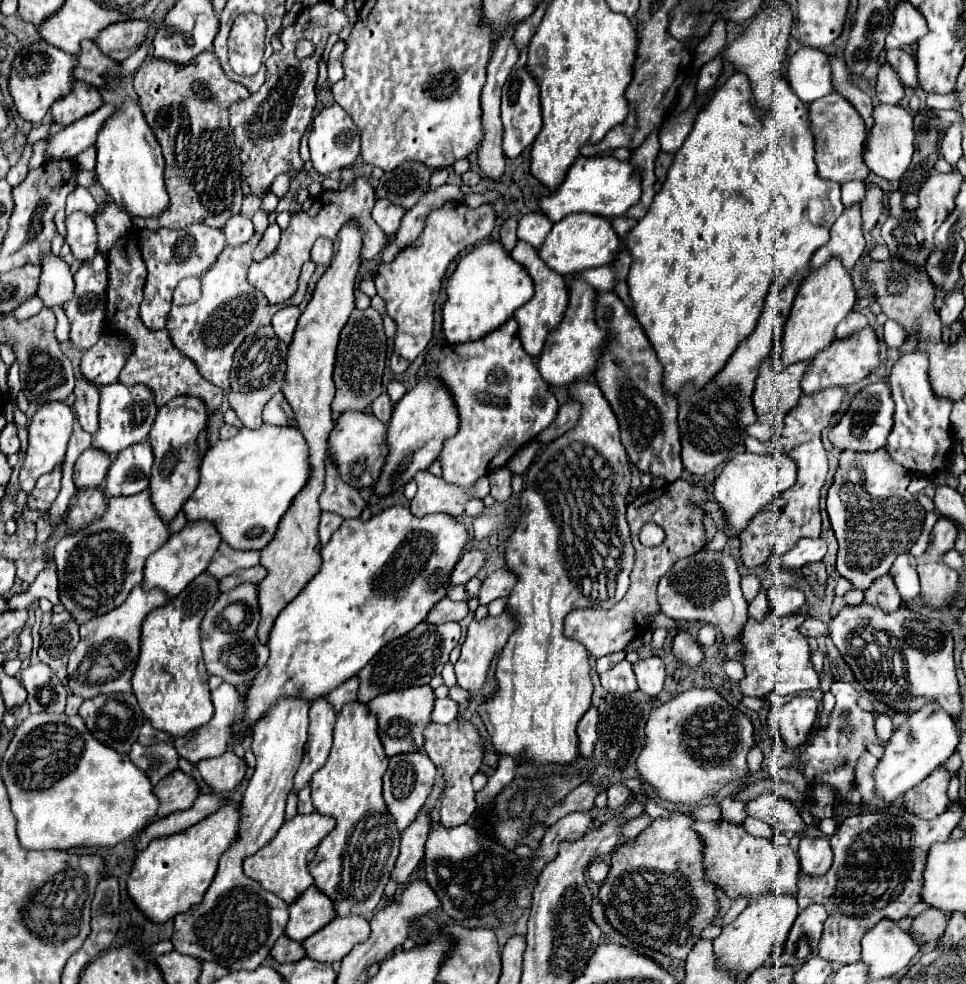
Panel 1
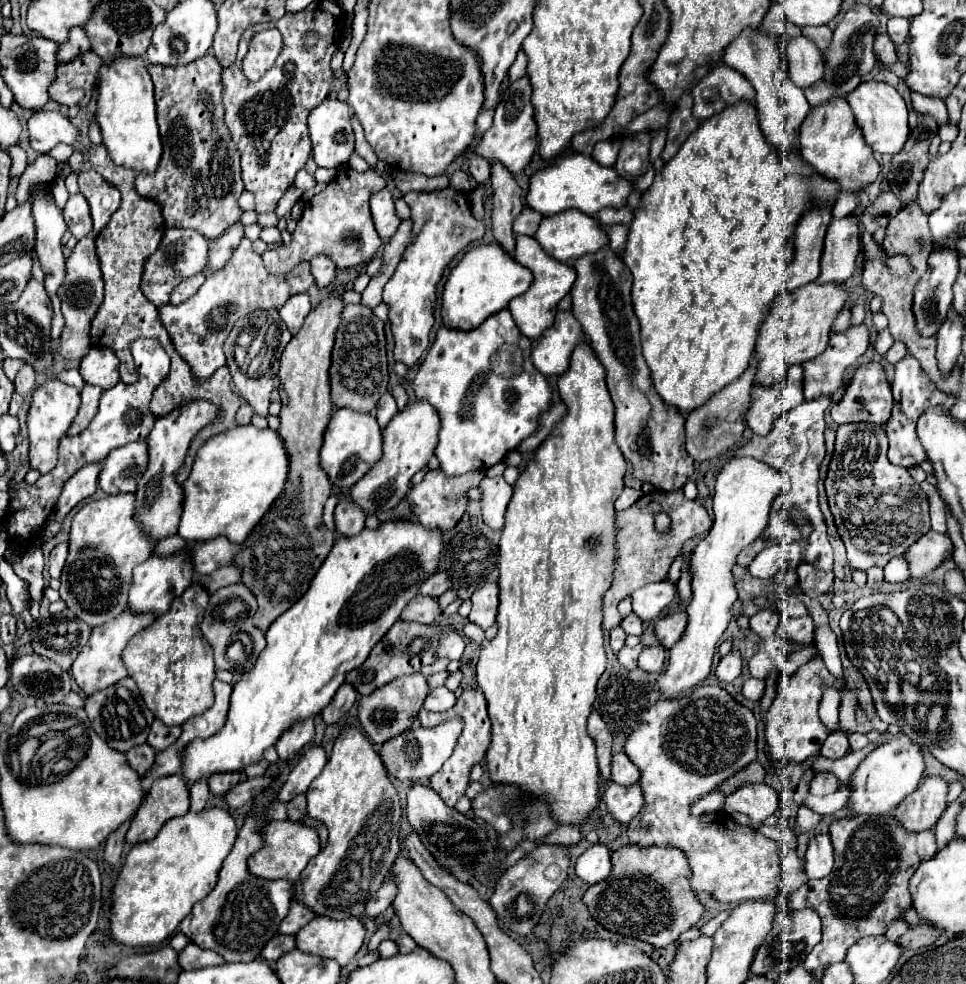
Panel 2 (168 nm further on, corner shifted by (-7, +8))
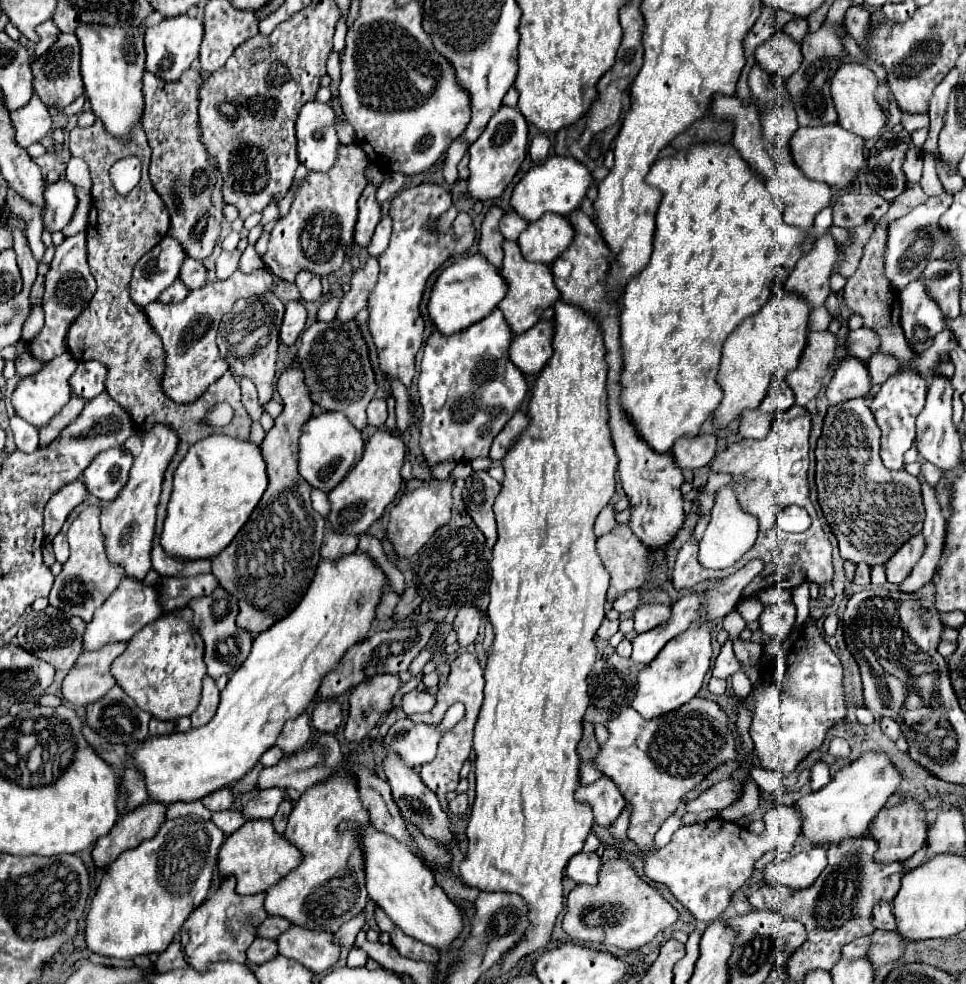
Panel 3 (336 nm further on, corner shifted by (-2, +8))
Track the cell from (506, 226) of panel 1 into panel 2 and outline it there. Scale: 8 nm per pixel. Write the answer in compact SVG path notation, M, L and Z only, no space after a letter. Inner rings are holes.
M490 162L490 182L494 188L494 208L492 208L492 230L494 238L508 254L514 254L516 238L512 232L512 222L522 212L520 186L512 172L502 162Z

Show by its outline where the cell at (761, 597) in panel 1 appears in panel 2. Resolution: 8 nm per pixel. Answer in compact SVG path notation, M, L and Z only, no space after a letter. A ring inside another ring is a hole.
M768 608L768 610L760 610L750 618L750 628L760 636L760 638L774 638L776 628L780 626L782 618L780 614L776 614L776 610Z

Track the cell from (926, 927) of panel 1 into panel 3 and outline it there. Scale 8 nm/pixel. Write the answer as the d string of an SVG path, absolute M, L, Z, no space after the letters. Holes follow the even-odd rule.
M873 930L871 932L871 946L865 954L865 958L873 964L873 968L879 968L883 964L895 962L905 948L905 942L899 934L887 932L887 930Z

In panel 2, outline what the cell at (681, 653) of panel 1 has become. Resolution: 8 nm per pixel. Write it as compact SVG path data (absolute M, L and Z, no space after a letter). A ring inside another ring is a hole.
M682 610L682 612L668 614L666 618L660 618L658 622L654 622L654 630L656 630L656 636L662 642L662 646L672 648L682 638L684 626L688 624L686 620L688 620L688 614Z

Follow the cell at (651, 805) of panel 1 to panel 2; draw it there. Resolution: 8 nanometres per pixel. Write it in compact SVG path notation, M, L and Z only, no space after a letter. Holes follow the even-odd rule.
M608 782L602 798L608 806L608 812L622 824L628 824L644 806L644 794L638 782L630 786L618 786L614 782Z

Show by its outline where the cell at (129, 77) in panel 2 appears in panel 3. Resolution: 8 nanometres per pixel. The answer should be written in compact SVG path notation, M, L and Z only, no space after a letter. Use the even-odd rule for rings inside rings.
M79 26L75 32L81 44L81 76L85 94L91 100L93 114L113 136L127 140L135 124L141 122L143 92L141 76L145 72L143 34L135 26Z

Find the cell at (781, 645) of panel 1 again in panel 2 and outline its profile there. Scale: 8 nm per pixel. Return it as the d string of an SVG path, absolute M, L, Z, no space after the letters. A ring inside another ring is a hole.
M824 684L824 694L822 694L822 700L820 700L820 720L826 724L826 728L830 732L840 730L838 706L840 706L840 692L834 686Z

